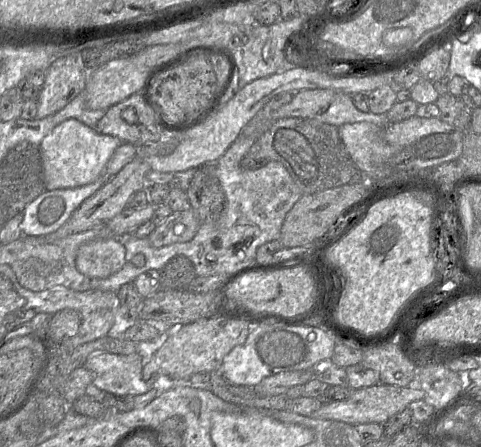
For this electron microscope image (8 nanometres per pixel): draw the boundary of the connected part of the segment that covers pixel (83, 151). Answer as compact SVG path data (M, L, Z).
M76 119L63 121L41 142L46 190L75 188L96 181L104 174L110 157L121 144L118 138L98 133Z

